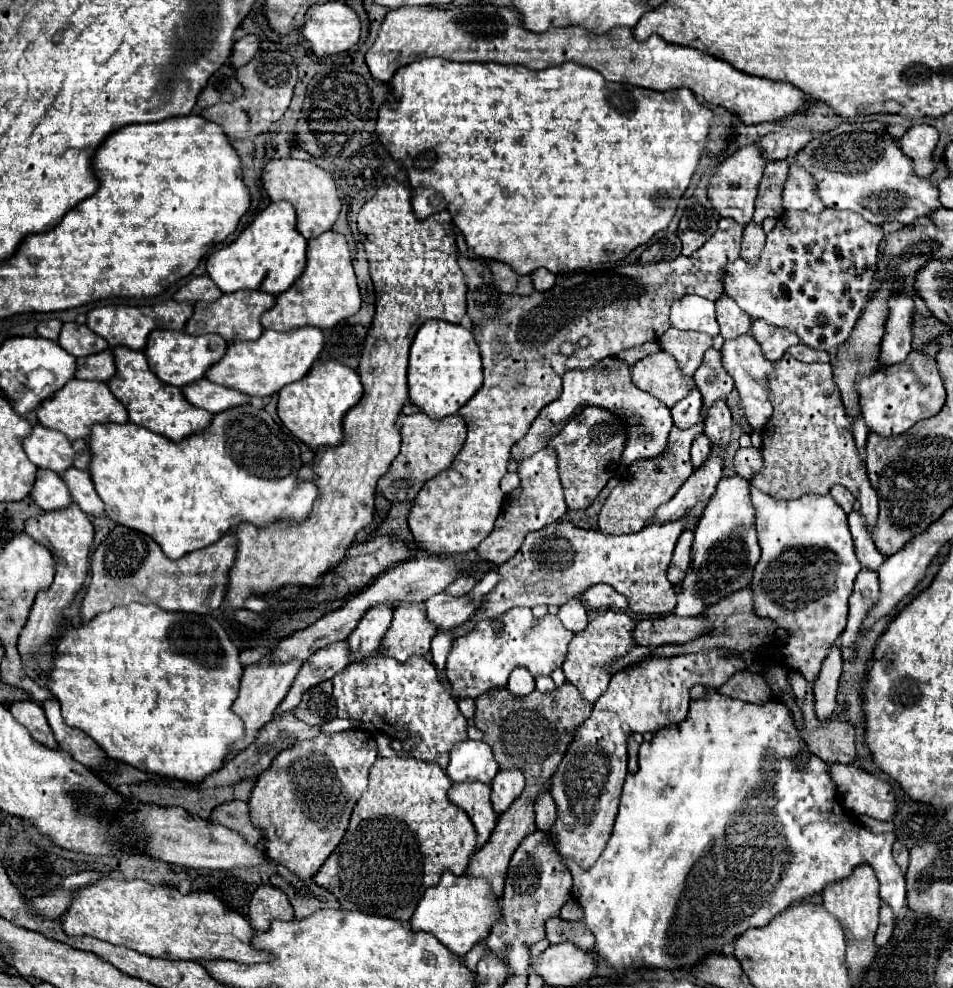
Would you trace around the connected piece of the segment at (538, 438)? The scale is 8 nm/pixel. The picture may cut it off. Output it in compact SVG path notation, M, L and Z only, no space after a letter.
M607 356L599 360L595 366L587 370L567 370L563 376L563 392L557 400L547 404L539 416L533 420L529 426L527 434L511 448L513 460L523 460L539 452L549 438L553 438L573 416L575 412L581 412L583 406L601 406L615 416L625 420L625 430L627 430L627 440L625 448L621 452L619 466L631 466L637 460L649 460L649 458L659 458L669 450L669 430L673 426L671 412L661 400L655 396L639 390L633 380L631 380L631 366L615 356Z

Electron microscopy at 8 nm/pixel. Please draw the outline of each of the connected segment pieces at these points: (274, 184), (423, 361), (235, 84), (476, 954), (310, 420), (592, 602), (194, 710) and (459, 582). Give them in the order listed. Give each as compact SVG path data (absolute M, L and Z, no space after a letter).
M269 160L263 170L263 186L273 202L287 200L297 210L297 230L303 234L303 238L311 240L335 224L339 210L341 210L341 198L335 188L333 176L317 166L315 162L303 162L303 160Z
M427 320L415 334L409 358L409 398L431 418L445 418L457 410L481 388L481 356L475 336L463 324L445 320Z
M223 64L207 82L207 86L203 88L197 106L199 108L209 108L213 104L219 102L233 102L237 98L243 96L243 86L237 80L235 68L231 64Z
M481 940L481 942L477 942L463 958L461 958L461 962L469 968L469 970L473 970L475 972L475 966L477 966L477 962L481 960L481 956L483 954L487 954L487 944L485 944L485 940Z
M335 360L317 362L311 372L297 384L287 384L279 392L277 414L285 428L289 428L311 450L321 446L337 446L343 440L343 416L361 400L363 384L359 374Z
M597 584L593 588L589 588L583 594L583 600L591 606L591 608L619 608L619 610L627 610L629 602L623 594L619 594L615 588L605 586L605 584Z
M135 602L135 604L129 604L129 606L117 606L109 612L97 614L89 624L69 628L63 634L63 638L57 646L53 672L49 674L49 690L59 700L65 722L69 726L79 728L85 734L89 734L105 750L105 754L111 760L129 764L129 766L133 766L137 770L143 770L143 772L149 772L149 774L157 774L161 778L179 780L179 782L185 782L185 784L201 784L207 776L211 776L213 772L217 772L223 766L225 758L233 752L235 742L243 740L243 732L245 732L243 720L231 710L231 704L235 702L237 692L239 692L241 676L243 676L243 666L239 662L239 650L231 642L231 638L223 630L223 626L213 616L185 614L185 612L165 612L159 606L145 606L145 604Z
M461 576L453 584L449 584L445 592L453 594L453 596L463 596L463 594L471 592L475 588L475 584L477 584L477 578L473 578L473 576Z

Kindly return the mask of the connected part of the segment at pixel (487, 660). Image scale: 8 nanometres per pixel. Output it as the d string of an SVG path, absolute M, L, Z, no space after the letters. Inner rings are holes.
M511 608L503 616L481 620L475 624L475 628L471 632L453 640L453 648L451 648L451 652L447 656L447 664L445 664L445 674L451 684L451 692L455 698L477 698L483 692L505 688L509 674L513 672L513 668L519 668L519 666L527 668L533 674L533 678L549 676L553 670L561 668L561 664L567 656L567 644L569 644L571 636L573 636L573 632L563 628L563 624L557 616L545 614L543 618L535 618L531 608ZM495 622L503 624L503 630L495 630L495 626L493 626Z

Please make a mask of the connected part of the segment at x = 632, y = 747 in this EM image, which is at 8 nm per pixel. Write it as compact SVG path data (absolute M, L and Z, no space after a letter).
M631 734L629 736L629 772L635 774L637 772L637 750L643 742L641 734Z

